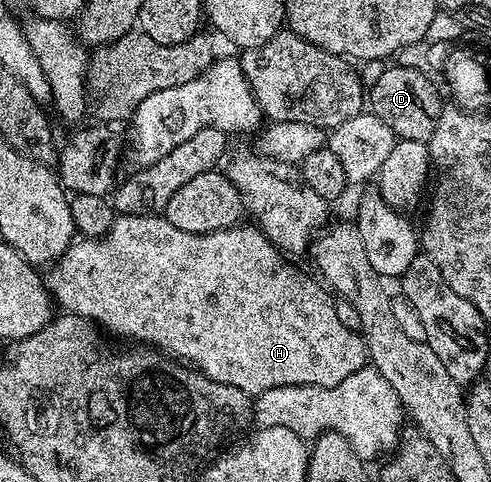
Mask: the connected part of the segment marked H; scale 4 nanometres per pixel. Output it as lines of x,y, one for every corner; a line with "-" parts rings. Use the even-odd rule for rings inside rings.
123,214
114,217
111,228
101,238
74,241
65,251
65,255
44,271
43,277
54,303
64,313
73,314
76,318
87,318
102,331
110,330
121,338
134,338
137,341
134,343
144,344
174,360
180,360
184,365
205,374
211,380
219,380
219,384
231,384
231,388
239,388
250,396
262,394
267,392
267,388
276,386
334,386
347,380
351,372
360,370
366,365
365,339
358,331
343,328
343,323
339,321
339,316
333,307
334,295
316,277
308,278
303,271
296,270
288,261
292,262
278,250
277,245
260,228
253,224
250,226
238,224
225,230
196,234
180,231
164,216

